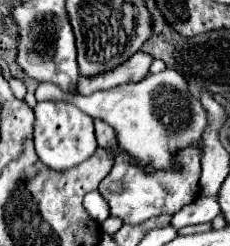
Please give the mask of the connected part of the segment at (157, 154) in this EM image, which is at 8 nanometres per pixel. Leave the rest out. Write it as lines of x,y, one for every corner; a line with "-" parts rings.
165,69
161,73
149,73
139,83
117,85
113,89
97,91
89,97
83,97
83,95
71,97
67,93
61,93
61,89
55,87
53,83
41,83
35,91
35,99
37,101
47,101
47,99
73,101
89,117
101,119
107,125
111,125
117,137
117,149
129,153
139,165
155,169
155,171
177,171
179,169
177,159
175,159
177,153
181,153
187,147
193,147
193,143
199,147
199,151
203,151
203,131
209,119
207,119
207,111
203,109
201,101
193,99
193,103
189,103
189,107
193,107
193,127
189,127
189,131
181,131
181,135
169,135
169,131
165,131
161,123
157,123
157,115
153,115
153,91
157,91
157,87
177,87
177,91
189,91
189,83
185,75
173,69

